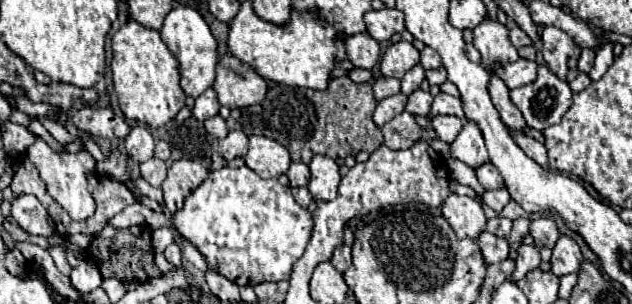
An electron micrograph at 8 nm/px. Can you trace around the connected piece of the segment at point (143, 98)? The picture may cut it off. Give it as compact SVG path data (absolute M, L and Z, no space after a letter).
M129 20L113 34L111 48L113 48L111 62L113 84L125 118L131 122L141 122L149 128L161 128L169 120L173 120L177 112L185 106L187 96L179 86L181 72L177 58L169 52L167 44L161 40L159 30L151 30L135 20Z

